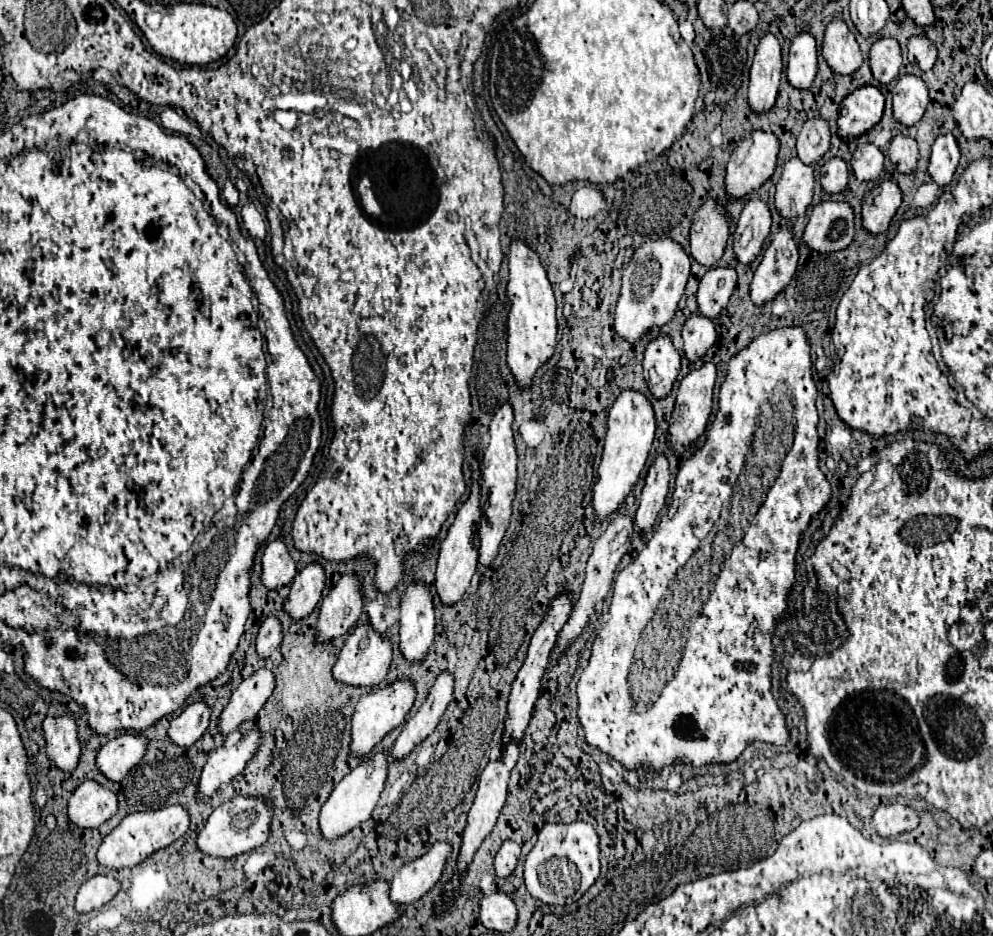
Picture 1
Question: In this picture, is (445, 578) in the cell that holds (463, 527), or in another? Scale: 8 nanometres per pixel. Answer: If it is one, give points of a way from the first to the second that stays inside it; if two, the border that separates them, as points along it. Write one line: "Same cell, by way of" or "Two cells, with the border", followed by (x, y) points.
Same cell, by way of (456, 553)

